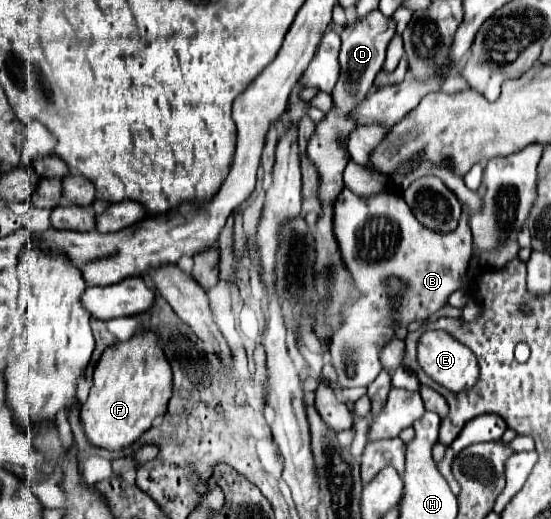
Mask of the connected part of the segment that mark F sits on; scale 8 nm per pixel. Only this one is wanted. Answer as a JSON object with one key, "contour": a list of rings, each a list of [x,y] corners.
{"contour":[[[135,334],[127,342],[117,342],[105,348],[95,372],[93,388],[81,408],[81,422],[91,444],[121,450],[153,426],[153,420],[167,410],[173,394],[173,372],[155,334]]]}

